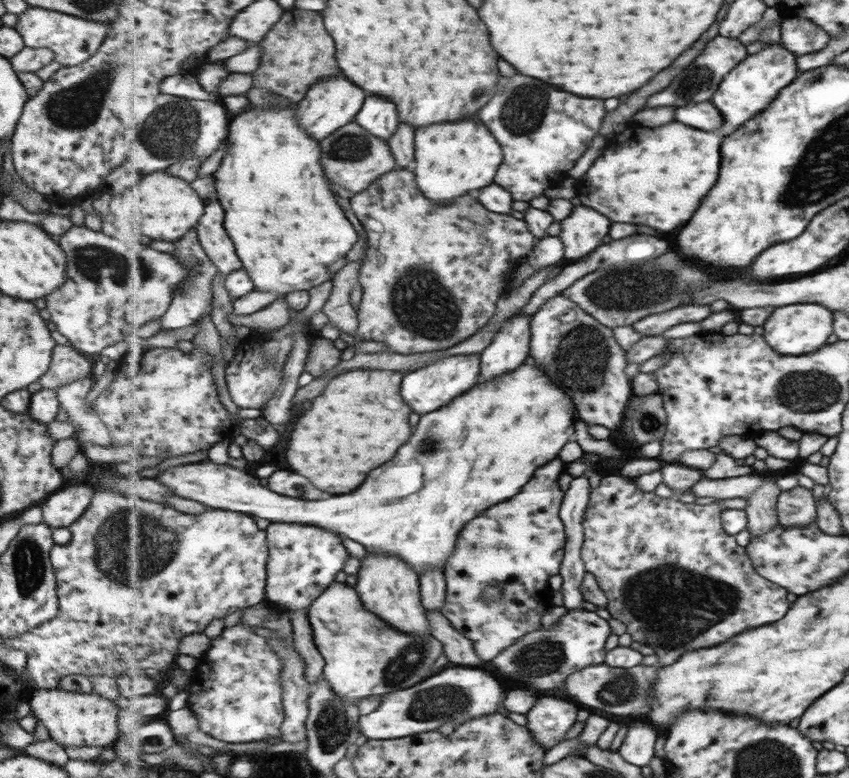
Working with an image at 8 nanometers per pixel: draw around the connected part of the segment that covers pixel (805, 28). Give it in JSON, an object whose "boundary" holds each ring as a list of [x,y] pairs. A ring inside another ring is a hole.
{"boundary":[[[789,17],[789,22],[783,22],[783,44],[796,56],[821,50],[829,40],[828,34],[816,23],[806,18]]]}

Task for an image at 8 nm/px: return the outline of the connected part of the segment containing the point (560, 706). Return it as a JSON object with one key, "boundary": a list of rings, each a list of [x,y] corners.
{"boundary":[[[541,695],[535,706],[525,715],[527,728],[536,736],[537,742],[543,746],[543,750],[551,750],[554,745],[564,741],[565,733],[569,732],[577,722],[577,712],[580,705],[572,700],[554,697],[553,695]]]}

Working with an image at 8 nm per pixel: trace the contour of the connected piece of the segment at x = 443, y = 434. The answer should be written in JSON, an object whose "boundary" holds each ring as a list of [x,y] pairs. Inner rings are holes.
{"boundary":[[[536,360],[533,364],[522,364],[515,372],[504,374],[501,378],[480,382],[475,389],[456,400],[449,406],[443,406],[439,412],[425,414],[417,424],[413,438],[401,448],[401,454],[397,454],[393,462],[373,470],[373,474],[369,474],[365,480],[365,486],[327,500],[303,502],[303,498],[277,494],[269,490],[269,486],[261,488],[259,478],[253,478],[233,466],[221,466],[215,462],[186,463],[185,466],[162,471],[157,469],[155,472],[161,474],[152,477],[168,486],[177,496],[195,500],[211,509],[245,513],[254,518],[265,518],[271,523],[320,526],[344,534],[362,544],[367,552],[401,557],[413,565],[419,574],[429,569],[444,569],[449,557],[456,552],[465,524],[481,516],[487,508],[519,494],[521,488],[533,478],[535,470],[555,460],[563,446],[571,442],[577,424],[573,398],[565,394],[563,388],[553,384]]]}

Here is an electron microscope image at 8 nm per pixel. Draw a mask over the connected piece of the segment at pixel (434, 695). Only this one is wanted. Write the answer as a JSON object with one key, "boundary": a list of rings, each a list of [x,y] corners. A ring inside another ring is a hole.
{"boundary":[[[455,666],[445,669],[437,674],[433,674],[429,680],[409,688],[409,690],[399,690],[395,694],[387,694],[383,698],[383,704],[373,712],[360,717],[361,732],[369,740],[400,739],[413,734],[421,734],[431,730],[441,728],[445,722],[454,722],[461,725],[471,719],[491,716],[499,710],[499,704],[505,704],[506,693],[499,680],[495,680],[481,668]]]}

